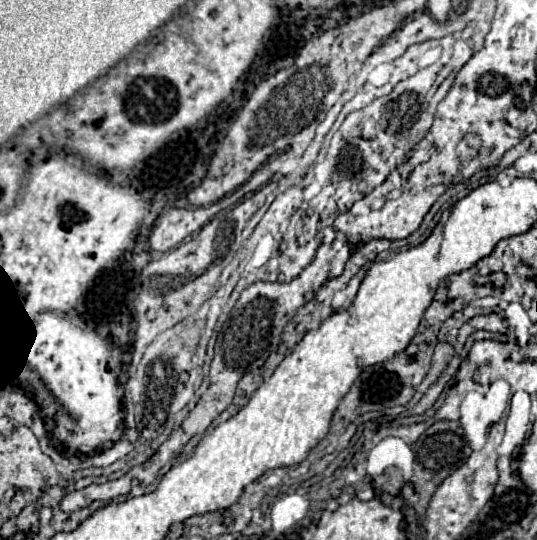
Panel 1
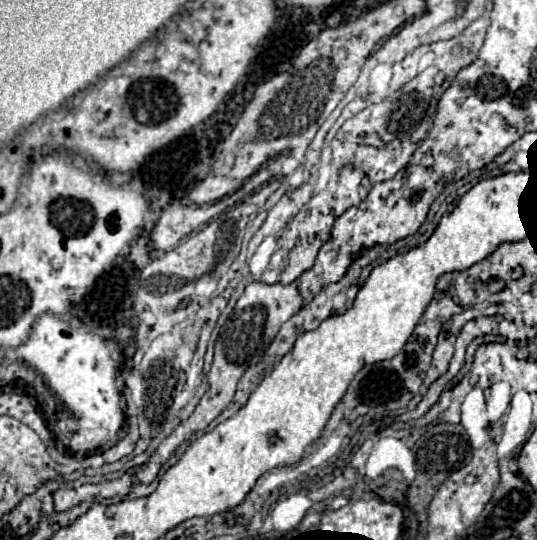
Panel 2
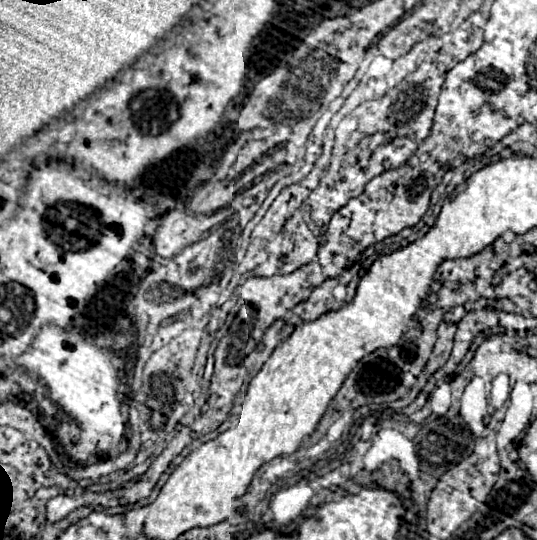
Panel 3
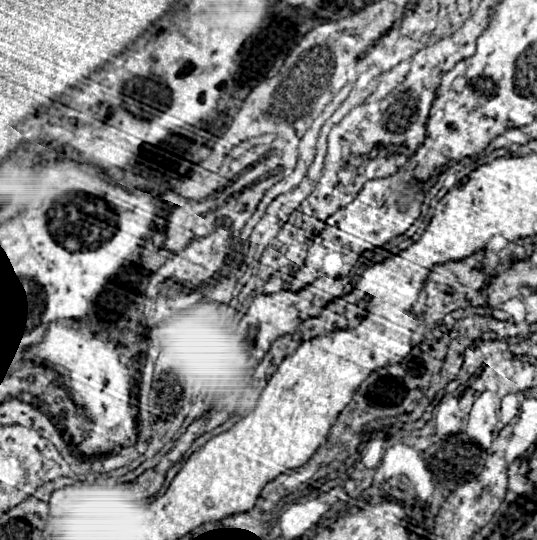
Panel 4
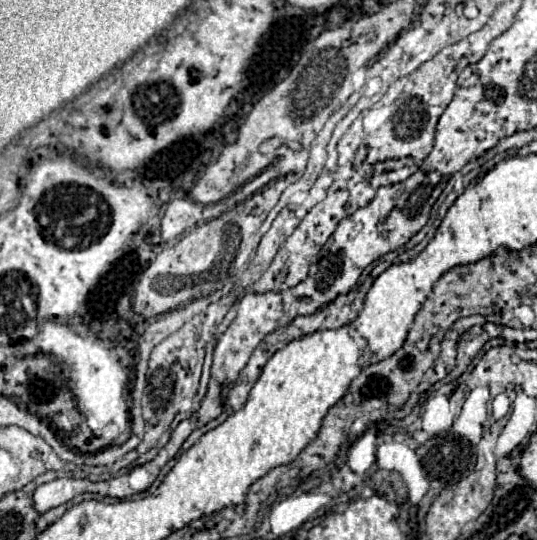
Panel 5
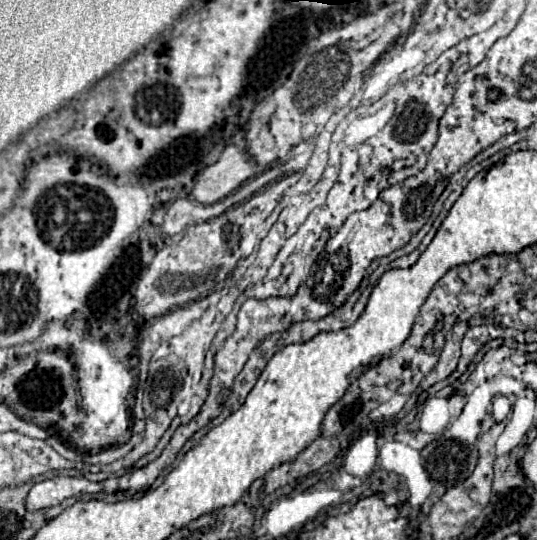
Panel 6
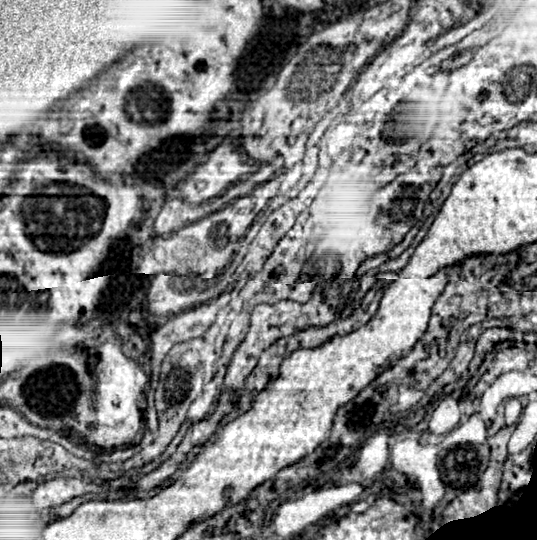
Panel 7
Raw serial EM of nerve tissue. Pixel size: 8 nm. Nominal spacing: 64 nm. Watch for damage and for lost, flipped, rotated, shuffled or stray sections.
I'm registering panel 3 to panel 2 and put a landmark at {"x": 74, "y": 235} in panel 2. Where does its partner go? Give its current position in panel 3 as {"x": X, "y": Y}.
{"x": 74, "y": 245}

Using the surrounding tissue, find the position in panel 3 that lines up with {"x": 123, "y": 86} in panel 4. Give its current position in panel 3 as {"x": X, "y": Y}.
{"x": 132, "y": 101}

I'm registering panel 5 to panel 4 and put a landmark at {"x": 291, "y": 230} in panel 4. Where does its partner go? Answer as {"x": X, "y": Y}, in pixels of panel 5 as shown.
{"x": 300, "y": 235}

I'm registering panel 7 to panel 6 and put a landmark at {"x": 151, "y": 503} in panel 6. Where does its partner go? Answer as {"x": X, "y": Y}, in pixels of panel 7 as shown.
{"x": 162, "y": 503}

